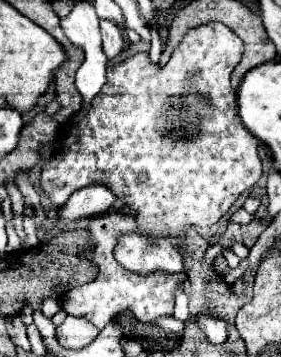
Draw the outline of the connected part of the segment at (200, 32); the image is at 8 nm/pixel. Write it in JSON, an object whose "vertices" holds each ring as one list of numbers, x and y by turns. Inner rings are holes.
{"vertices":[[206,23,202,27,194,27,190,29,184,39,180,41,180,45,174,49,170,61,166,65,160,63,152,63,148,53,136,53,120,63,110,63,106,67,106,85,100,89,100,93,92,99,90,109,80,109,76,113,76,117,70,117,58,131,58,151,42,165,40,171,40,185,46,193,46,197,50,199,50,203,54,207,62,207,70,195,82,187,88,187,92,183,102,183,106,187,110,187,110,191,120,199,120,203,124,203,134,217,134,223,138,225,138,231,130,231,130,233,122,233,122,237,118,237,118,243,114,247,114,257,116,261,126,267,128,271,136,271,140,275,146,273,154,273,154,271,166,271,166,273,180,273,184,269,184,247,186,247,186,233,192,227,210,227,214,223,218,223,220,217,224,217,228,213,228,209,232,207,232,203,238,199,238,195,246,189,250,189,262,175,262,161,258,157,258,139,244,127,244,123,240,121,238,115,238,105,236,105,236,91,230,85,230,73,236,67,236,63,240,61,242,55,242,41,234,35,234,31,230,31,226,25,222,23]]}

